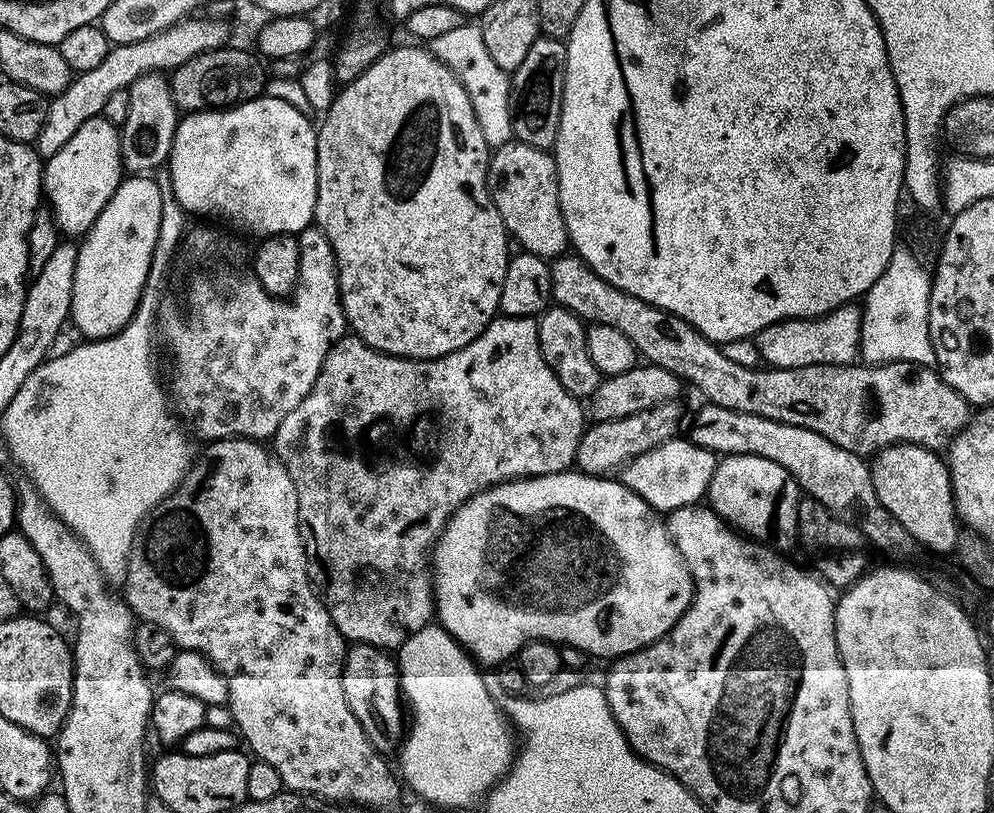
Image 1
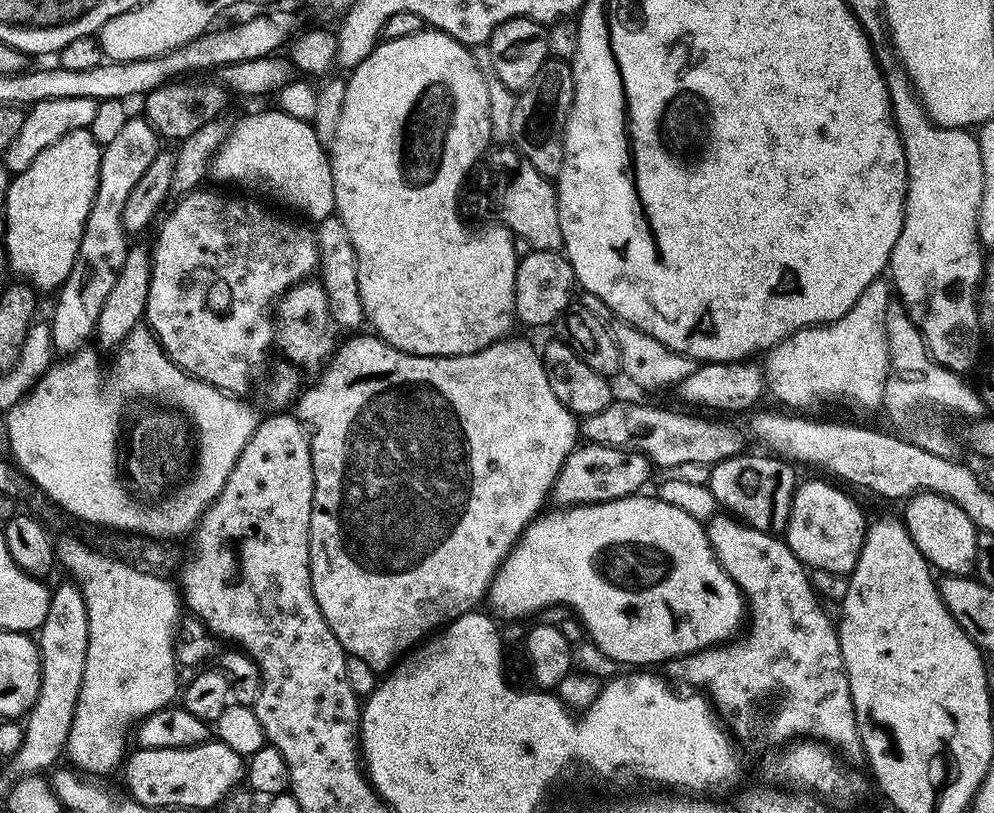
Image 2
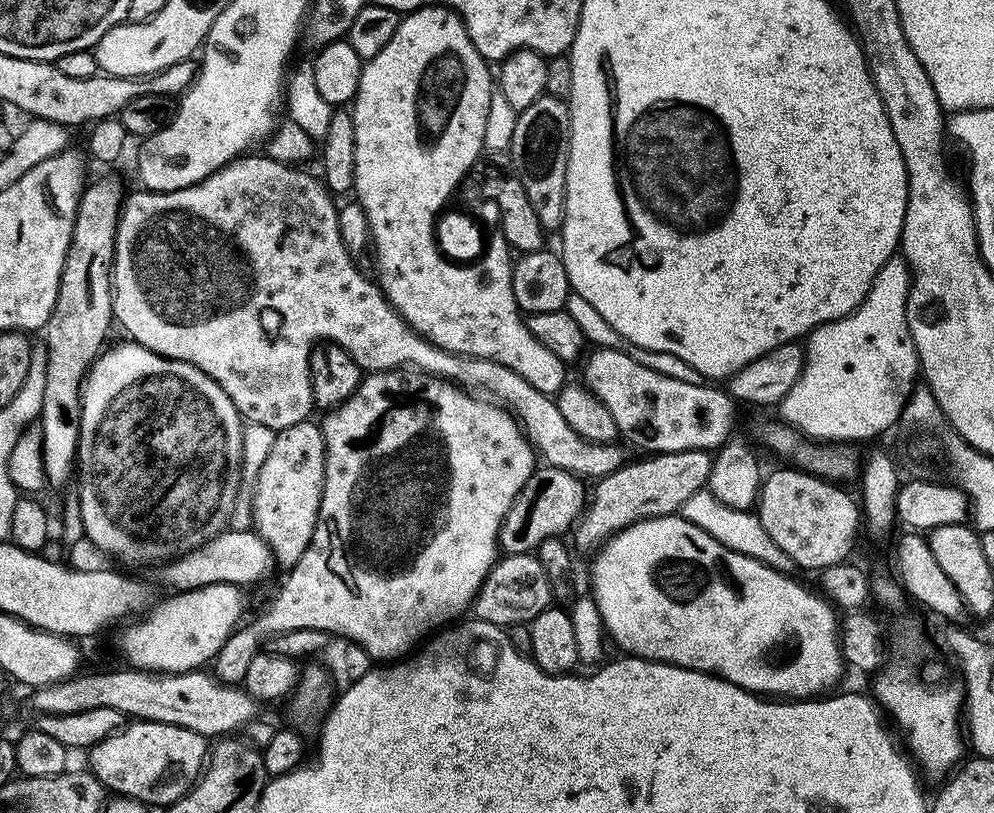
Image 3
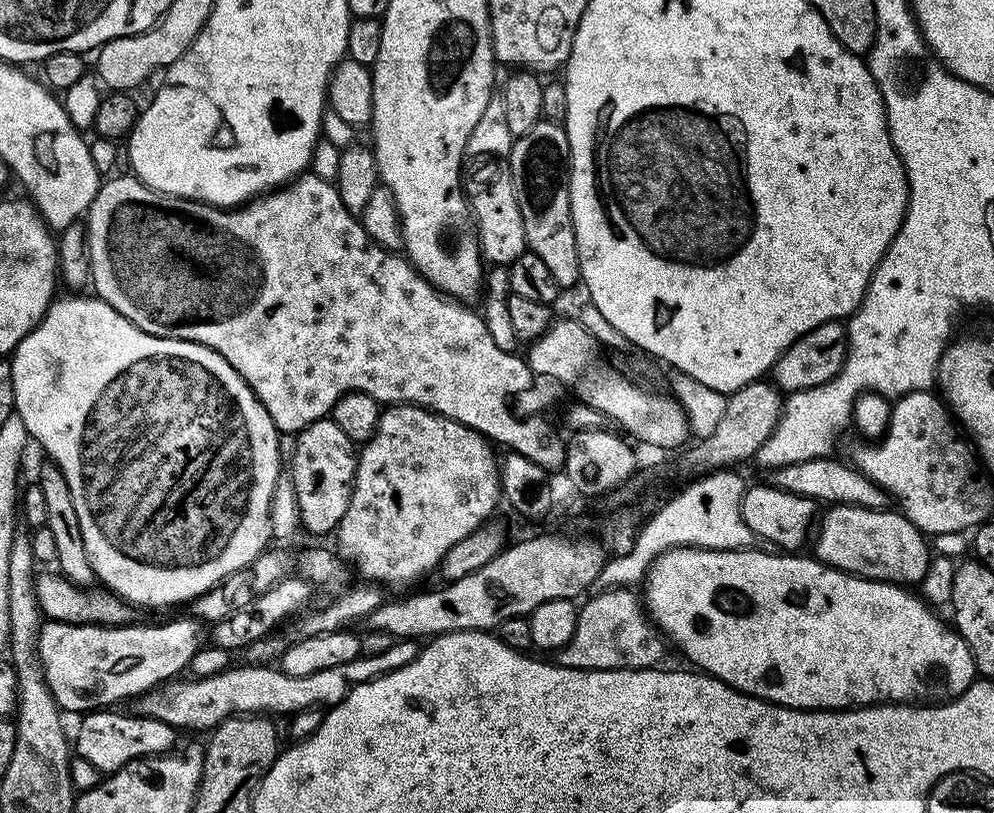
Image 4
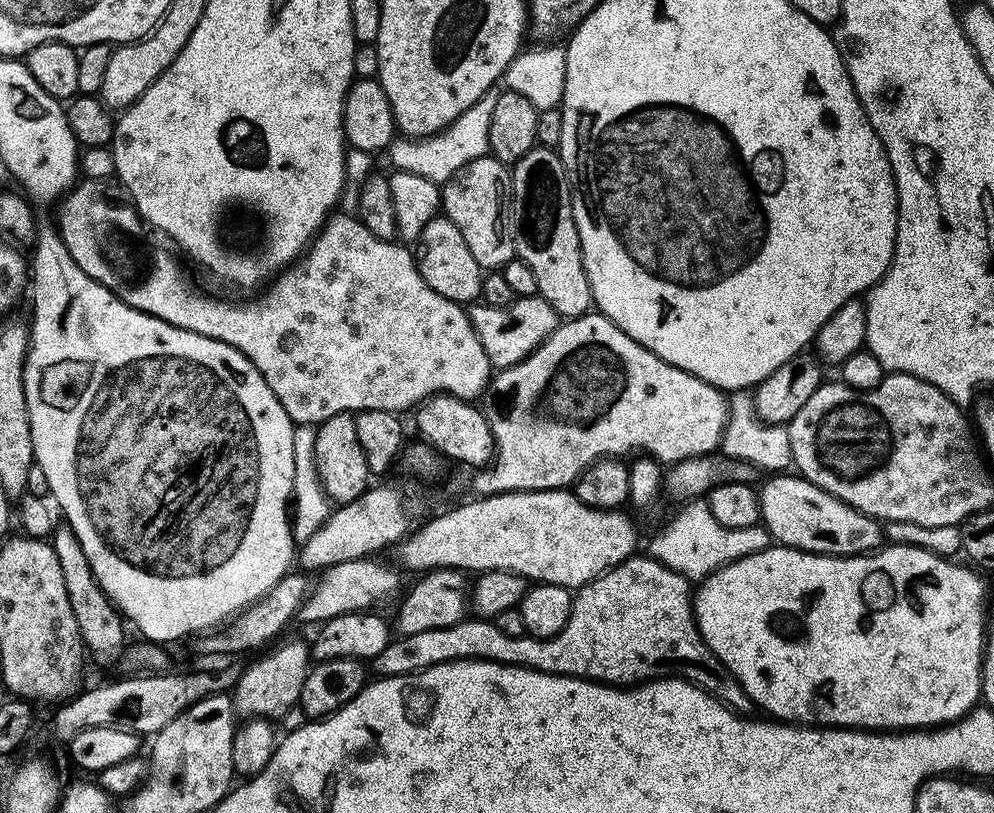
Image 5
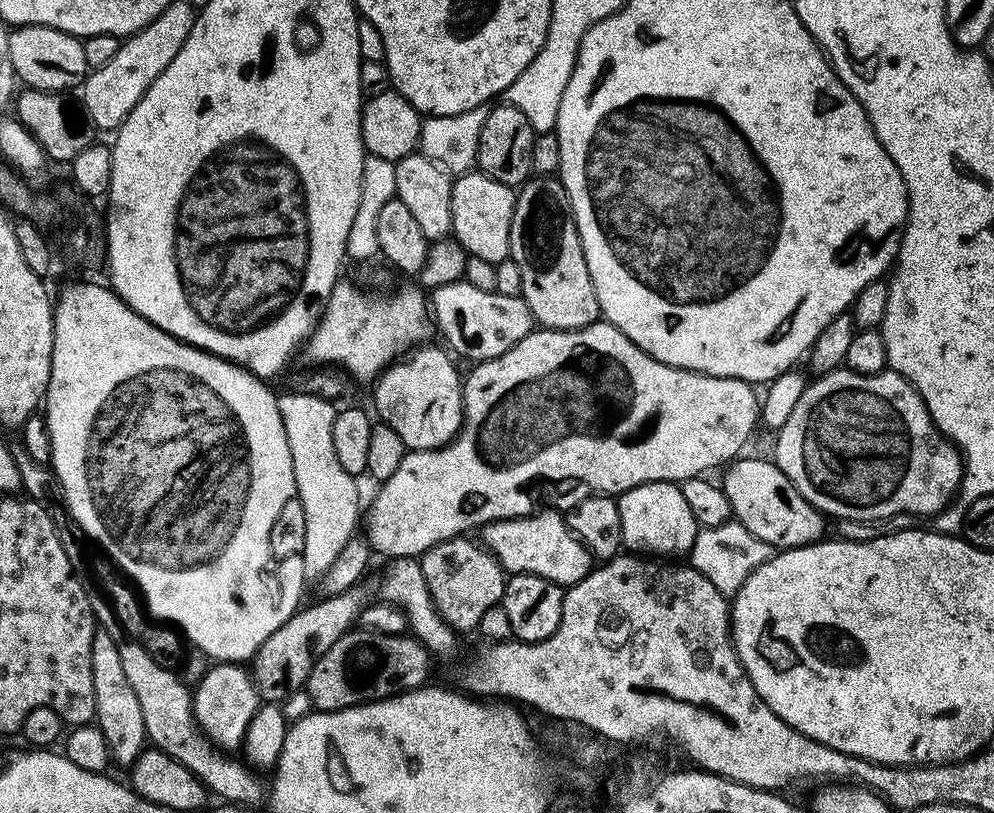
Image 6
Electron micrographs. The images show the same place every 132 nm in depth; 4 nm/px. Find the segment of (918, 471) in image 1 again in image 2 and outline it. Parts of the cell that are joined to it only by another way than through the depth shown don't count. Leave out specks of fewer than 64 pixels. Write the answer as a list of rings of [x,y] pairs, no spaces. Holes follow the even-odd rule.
[[[917,492],[915,496],[907,497],[904,506],[904,525],[908,528],[914,546],[918,546],[929,565],[940,574],[968,576],[974,569],[974,546],[978,529],[974,522],[970,522],[966,510],[933,492]]]

